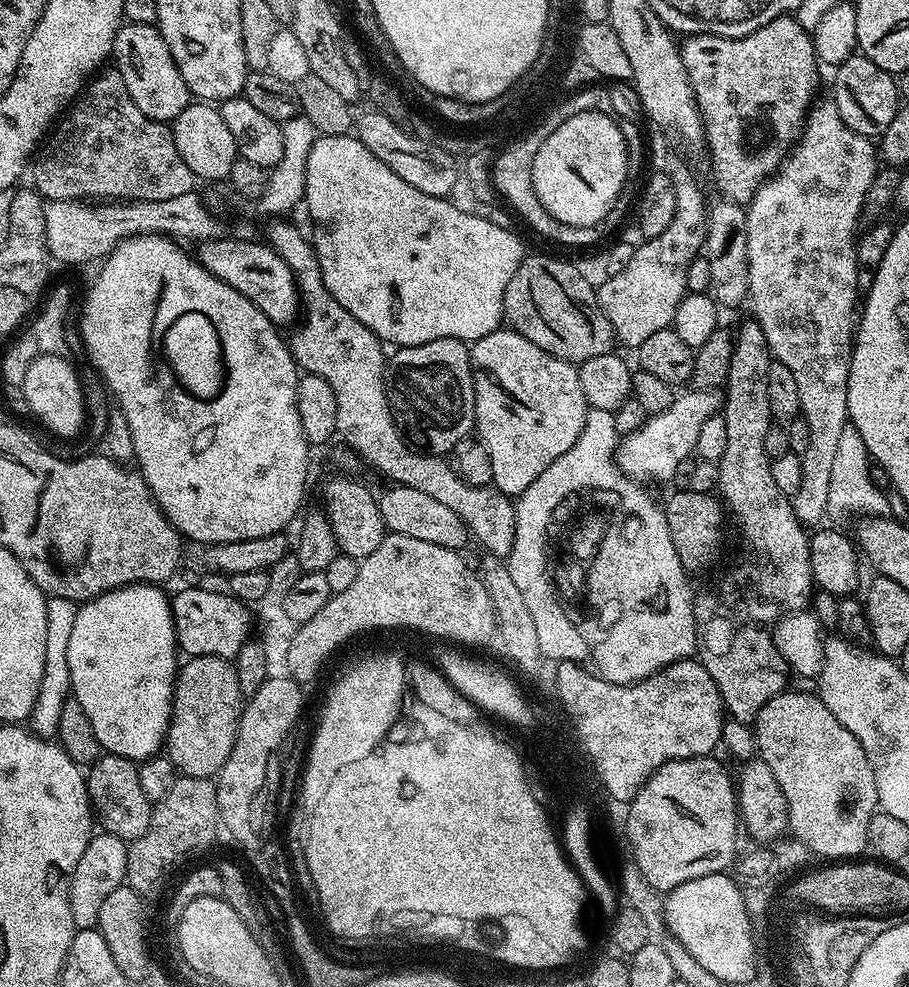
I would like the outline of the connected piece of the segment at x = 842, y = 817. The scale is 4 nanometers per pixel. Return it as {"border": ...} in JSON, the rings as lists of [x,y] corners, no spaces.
{"border":[[[780,692],[757,714],[754,721],[755,751],[759,759],[774,770],[774,778],[778,778],[778,786],[782,786],[782,794],[786,794],[788,807],[788,826],[791,835],[801,840],[808,847],[809,853],[828,858],[856,858],[860,851],[868,848],[868,827],[870,818],[878,810],[878,786],[874,782],[874,770],[870,766],[870,758],[866,758],[866,750],[826,710],[819,695],[808,692]]]}

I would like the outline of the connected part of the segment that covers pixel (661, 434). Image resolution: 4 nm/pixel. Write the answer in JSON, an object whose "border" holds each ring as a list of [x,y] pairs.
{"border":[[[688,390],[688,393],[677,395],[676,401],[666,410],[649,415],[644,421],[644,425],[638,430],[634,430],[628,436],[619,441],[616,449],[616,464],[627,476],[632,477],[637,482],[644,480],[666,480],[671,481],[678,467],[678,462],[691,457],[696,450],[698,442],[698,426],[706,422],[706,418],[717,415],[722,408],[722,396],[719,391],[701,392],[699,390]]]}

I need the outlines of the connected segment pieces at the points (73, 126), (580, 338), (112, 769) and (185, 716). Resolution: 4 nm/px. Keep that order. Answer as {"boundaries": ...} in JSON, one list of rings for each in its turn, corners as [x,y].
{"boundaries":[[[[115,70],[103,72],[101,71],[80,95],[75,97],[66,115],[47,137],[43,145],[44,153],[42,148],[35,157],[36,191],[48,202],[53,200],[139,202],[178,198],[178,194],[193,191],[198,184],[196,175],[192,173],[190,166],[186,166],[186,162],[182,162],[182,154],[178,154],[178,146],[174,146],[169,125],[165,121],[150,118],[142,114],[142,110],[138,110],[138,102],[130,98],[130,90],[126,90],[126,82],[122,82],[120,72]]],[[[525,255],[518,270],[514,270],[514,278],[510,278],[510,286],[506,286],[504,314],[515,331],[559,360],[589,360],[614,348],[612,327],[600,309],[597,289],[582,278],[573,261],[571,264],[556,256]]],[[[102,754],[86,772],[88,799],[92,801],[92,810],[99,827],[125,842],[142,838],[150,826],[153,801],[148,800],[142,791],[142,782],[138,782],[139,773],[137,761],[111,754]]],[[[194,656],[179,665],[176,685],[172,688],[172,719],[168,722],[166,737],[166,755],[179,775],[190,778],[219,776],[222,766],[226,766],[226,758],[230,758],[230,750],[234,750],[245,703],[245,696],[238,684],[236,665],[231,659],[223,656]]]]}

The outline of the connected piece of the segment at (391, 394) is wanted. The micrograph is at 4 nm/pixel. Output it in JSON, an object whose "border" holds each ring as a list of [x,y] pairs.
{"border":[[[438,338],[409,348],[397,347],[393,352],[386,364],[388,401],[404,439],[411,447],[433,456],[451,453],[452,447],[473,431],[476,422],[469,345],[454,338]]]}

